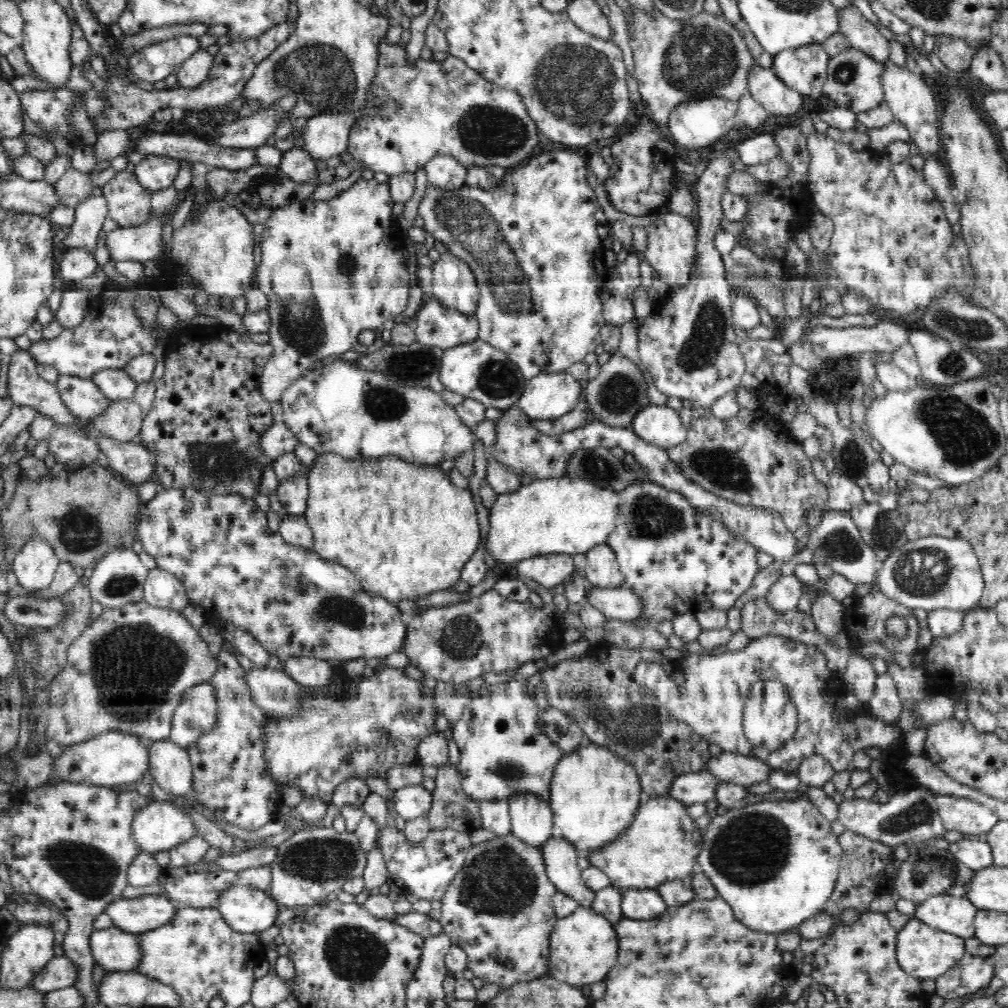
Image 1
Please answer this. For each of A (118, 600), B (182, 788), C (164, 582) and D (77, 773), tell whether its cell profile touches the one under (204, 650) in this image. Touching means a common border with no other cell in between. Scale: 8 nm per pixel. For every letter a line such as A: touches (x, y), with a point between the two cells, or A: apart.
A: touches (123, 605)
B: touches (159, 740)
C: touches (161, 607)
D: touches (107, 731)

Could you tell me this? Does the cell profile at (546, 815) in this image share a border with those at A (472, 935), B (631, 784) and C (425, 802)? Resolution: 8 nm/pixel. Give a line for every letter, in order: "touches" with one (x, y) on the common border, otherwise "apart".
A: touches (524, 841)
B: touches (552, 818)
C: apart

